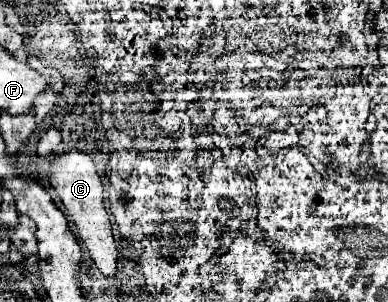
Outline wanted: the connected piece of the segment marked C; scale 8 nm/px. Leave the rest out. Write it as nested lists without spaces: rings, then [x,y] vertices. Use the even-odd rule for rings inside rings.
[[[70,149],[52,161],[52,165],[48,169],[48,179],[50,179],[52,187],[56,189],[58,199],[64,205],[64,211],[74,221],[74,225],[78,229],[78,239],[82,241],[84,249],[90,253],[90,259],[96,263],[97,268],[104,276],[113,277],[120,267],[120,251],[118,251],[118,243],[112,235],[110,215],[106,213],[104,197],[102,197],[104,187],[102,187],[102,179],[96,171],[94,161],[86,153],[82,153],[78,149]]]

